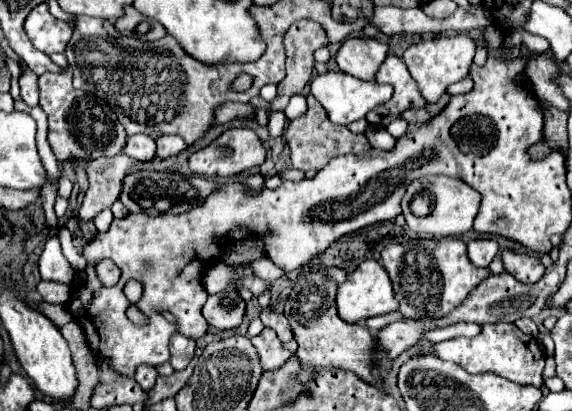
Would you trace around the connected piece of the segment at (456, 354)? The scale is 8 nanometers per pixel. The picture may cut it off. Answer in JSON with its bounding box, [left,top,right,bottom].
[434,324,544,386]

